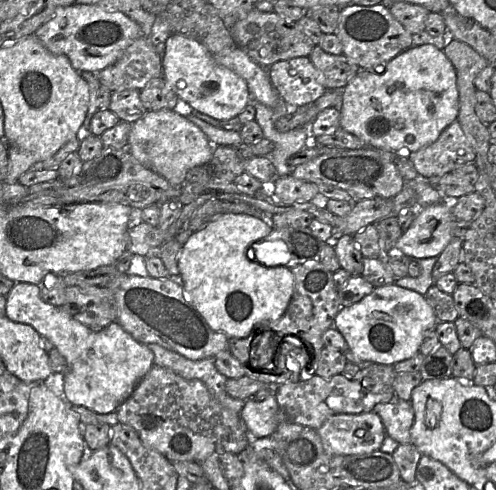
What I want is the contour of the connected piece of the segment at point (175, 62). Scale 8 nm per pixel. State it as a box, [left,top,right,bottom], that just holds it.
[162,34,251,121]

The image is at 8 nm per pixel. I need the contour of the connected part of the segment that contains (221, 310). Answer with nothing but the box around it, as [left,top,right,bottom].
[178,214,294,338]

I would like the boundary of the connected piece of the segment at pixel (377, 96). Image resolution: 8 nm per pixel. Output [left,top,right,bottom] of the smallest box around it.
[339,44,459,152]

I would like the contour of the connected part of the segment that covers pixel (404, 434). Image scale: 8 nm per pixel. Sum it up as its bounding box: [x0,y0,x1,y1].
[372,394,414,444]

